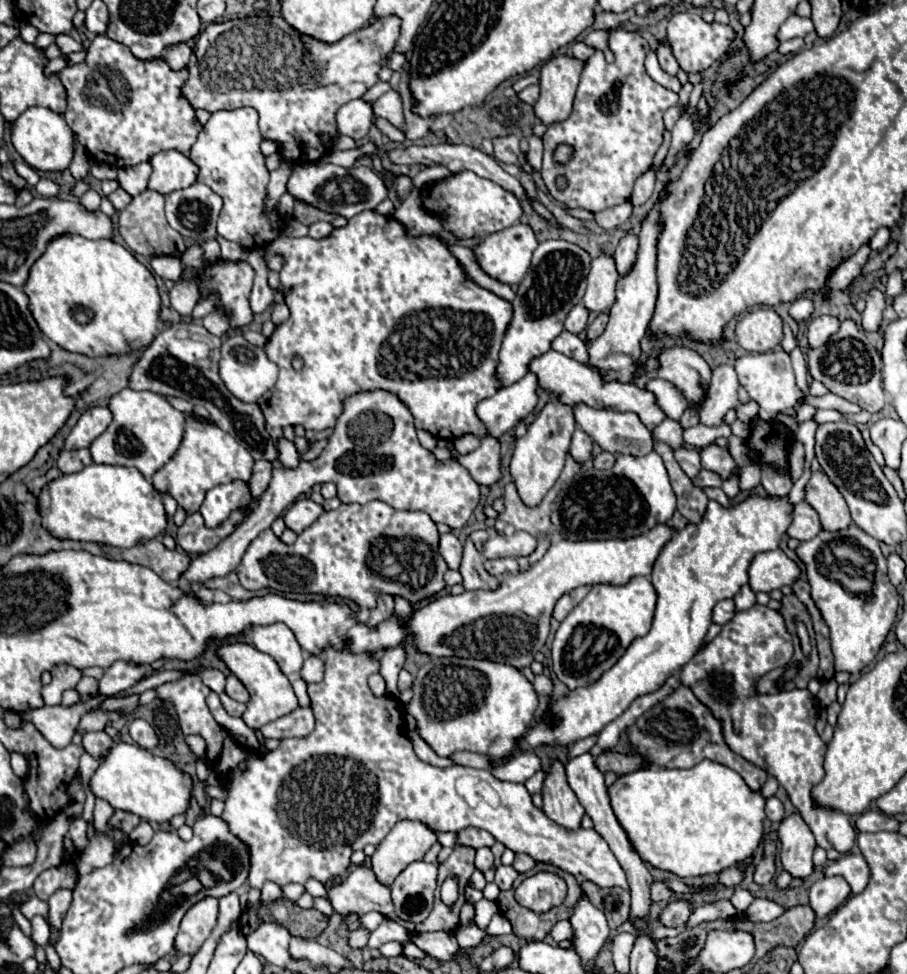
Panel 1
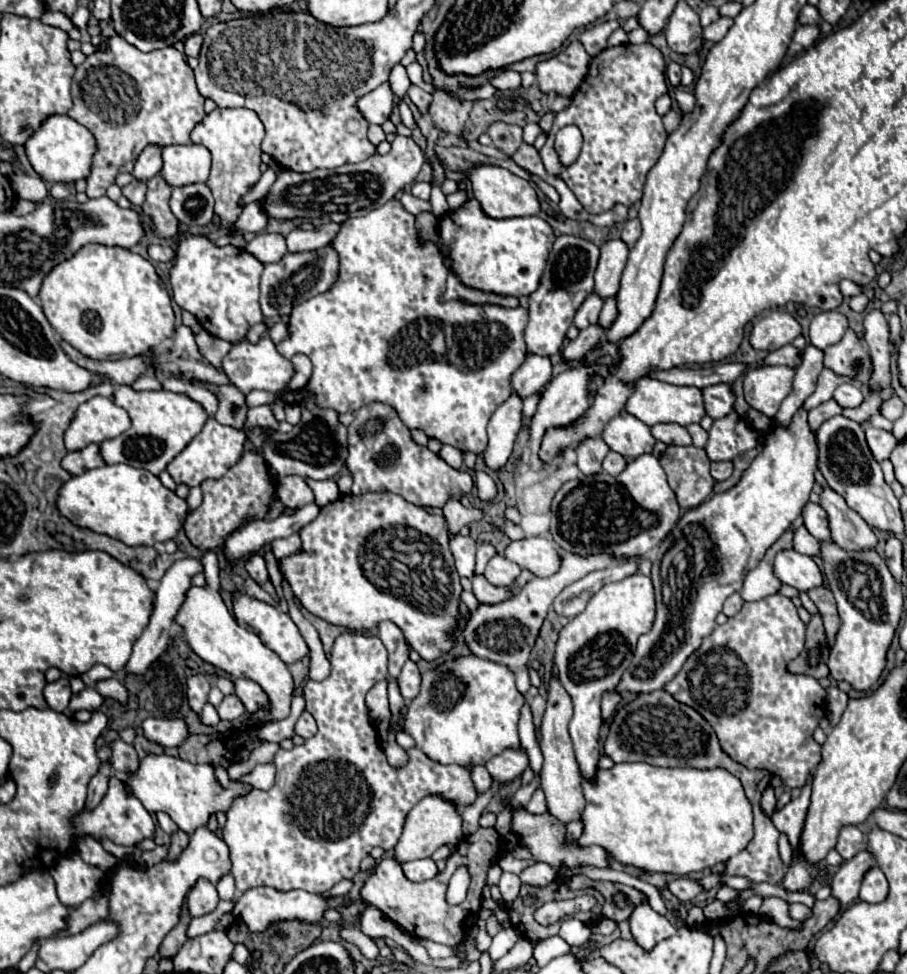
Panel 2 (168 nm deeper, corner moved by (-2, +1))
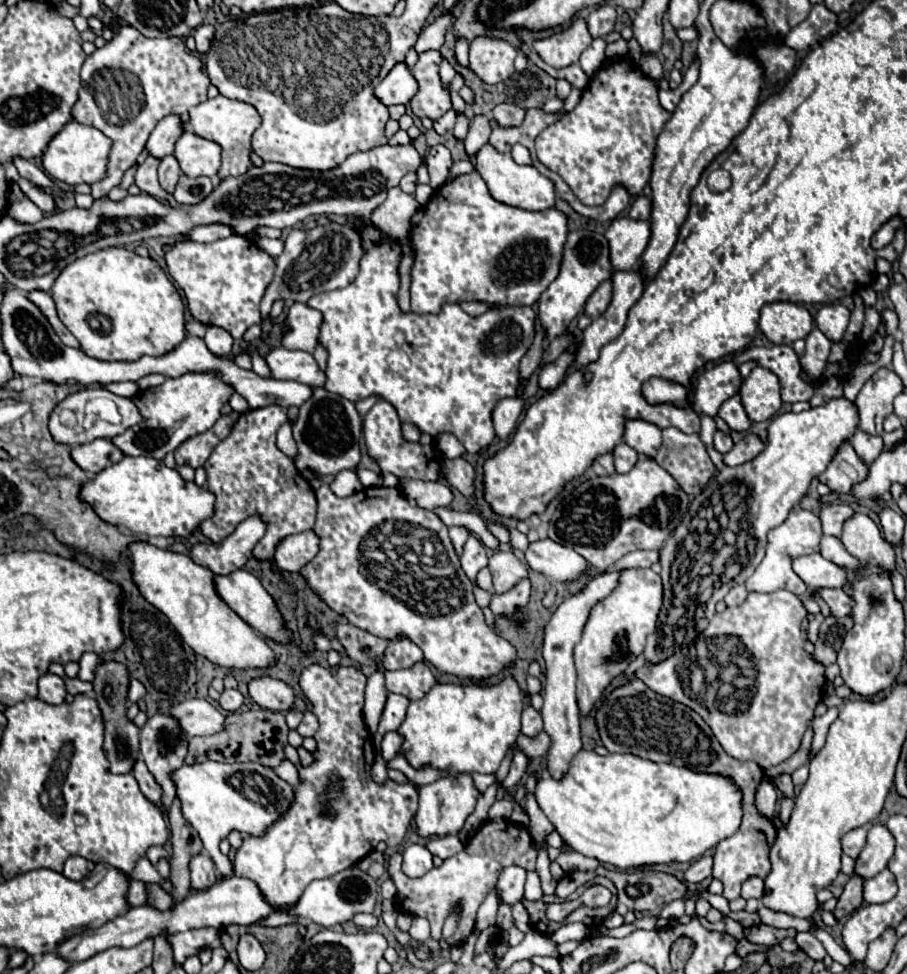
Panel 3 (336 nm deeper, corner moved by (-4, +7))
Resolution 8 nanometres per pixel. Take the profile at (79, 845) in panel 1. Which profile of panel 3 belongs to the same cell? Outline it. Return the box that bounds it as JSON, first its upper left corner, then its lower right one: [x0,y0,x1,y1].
[132,857,172,893]

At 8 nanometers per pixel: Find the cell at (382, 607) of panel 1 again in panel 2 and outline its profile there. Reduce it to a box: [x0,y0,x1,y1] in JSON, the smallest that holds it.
[378,621,408,677]

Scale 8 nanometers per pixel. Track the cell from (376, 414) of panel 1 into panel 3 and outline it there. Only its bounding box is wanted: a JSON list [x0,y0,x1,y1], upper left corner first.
[364,399,440,481]

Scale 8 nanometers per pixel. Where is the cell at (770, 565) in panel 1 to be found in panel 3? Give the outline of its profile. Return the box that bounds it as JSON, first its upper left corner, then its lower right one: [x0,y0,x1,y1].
[794,553,848,589]

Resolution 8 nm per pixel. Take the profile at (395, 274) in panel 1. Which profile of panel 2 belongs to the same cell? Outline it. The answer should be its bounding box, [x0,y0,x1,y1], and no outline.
[276,199,528,453]

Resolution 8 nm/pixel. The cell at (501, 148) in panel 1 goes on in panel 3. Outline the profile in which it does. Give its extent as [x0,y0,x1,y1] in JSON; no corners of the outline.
[492,103,524,127]

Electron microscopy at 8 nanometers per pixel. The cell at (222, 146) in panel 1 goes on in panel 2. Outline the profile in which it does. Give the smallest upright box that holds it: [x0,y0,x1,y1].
[192,109,264,229]

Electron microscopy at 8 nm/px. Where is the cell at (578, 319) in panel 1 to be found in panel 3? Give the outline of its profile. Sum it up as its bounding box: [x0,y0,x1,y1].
[584,279,612,319]

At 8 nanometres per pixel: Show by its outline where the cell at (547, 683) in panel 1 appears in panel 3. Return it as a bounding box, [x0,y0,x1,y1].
[522,705,542,737]

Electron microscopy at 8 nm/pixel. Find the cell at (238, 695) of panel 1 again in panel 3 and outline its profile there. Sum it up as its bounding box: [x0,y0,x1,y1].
[248,677,294,713]

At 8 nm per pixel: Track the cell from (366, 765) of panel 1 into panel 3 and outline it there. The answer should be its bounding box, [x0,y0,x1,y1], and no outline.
[234,665,416,909]

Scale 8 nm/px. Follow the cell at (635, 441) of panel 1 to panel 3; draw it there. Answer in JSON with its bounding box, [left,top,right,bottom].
[624,421,662,457]

